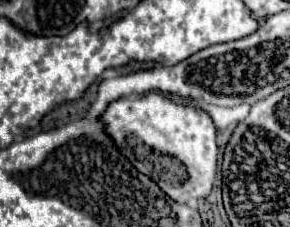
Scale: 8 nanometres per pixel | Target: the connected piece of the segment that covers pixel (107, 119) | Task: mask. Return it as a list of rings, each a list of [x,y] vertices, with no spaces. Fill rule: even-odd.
[[[149,92],[141,98],[111,102],[101,120],[133,166],[147,174],[175,202],[207,198],[217,174],[215,124],[207,112],[177,104],[159,92]]]

